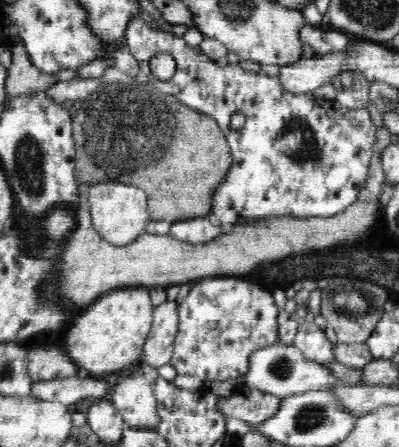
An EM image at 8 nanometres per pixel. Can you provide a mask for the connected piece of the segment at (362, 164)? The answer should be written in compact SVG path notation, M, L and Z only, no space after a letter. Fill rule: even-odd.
M141 20L133 21L129 26L128 32L125 33L125 36L127 36L127 42L129 43L129 48L131 48L131 53L135 56L137 63L140 64L141 73L144 73L149 77L150 84L152 84L159 92L173 96L191 109L197 110L198 112L216 119L221 131L224 132L229 147L231 147L232 167L229 169L227 177L223 179L223 183L219 185L219 189L215 191L215 195L213 195L213 211L211 211L211 213L215 214L215 217L219 218L219 221L221 221L223 226L226 224L239 223L238 220L242 218L260 218L265 215L337 215L338 212L345 211L345 209L349 207L355 199L357 199L358 191L367 181L371 161L373 159L373 149L375 149L376 145L377 127L373 122L371 122L369 111L367 111L367 109L345 109L342 105L339 107L337 103L327 103L327 101L323 101L323 103L317 101L317 103L315 103L315 97L313 97L313 94L291 93L288 89L285 89L284 83L282 83L281 80L277 80L277 77L268 77L266 74L261 72L249 72L243 70L243 68L239 66L239 63L217 67L217 65L215 65L215 60L211 59L207 55L199 53L199 51L193 49L192 46L187 47L187 43L183 41L182 37L179 38L172 33L164 33L162 30L151 29L147 27L147 23L144 23ZM161 51L169 53L169 55L171 55L171 57L176 61L175 75L173 75L169 81L160 81L159 79L155 79L155 77L149 73L149 59L155 57L155 55L161 53ZM235 111L242 111L246 115L244 126L237 130L231 129L229 126L231 114L235 113Z

